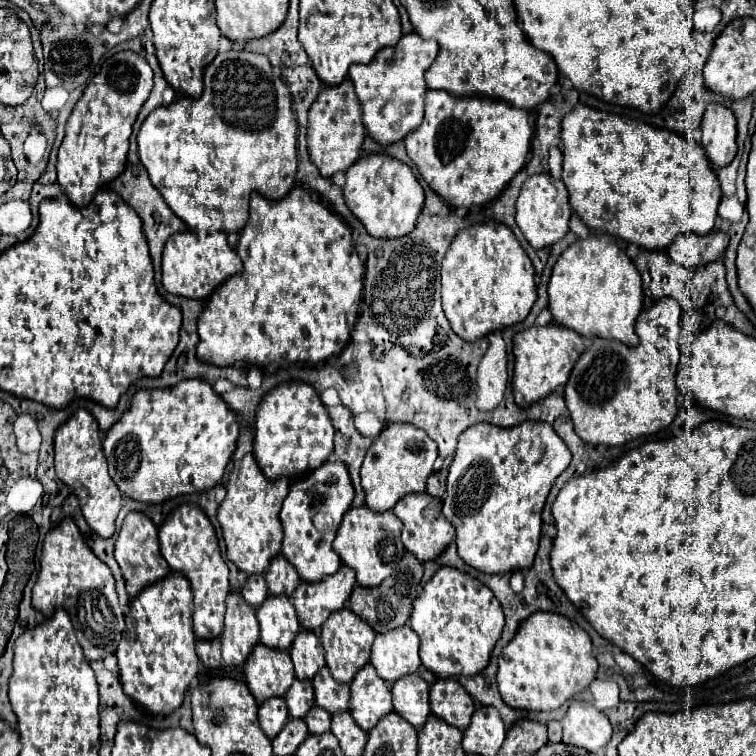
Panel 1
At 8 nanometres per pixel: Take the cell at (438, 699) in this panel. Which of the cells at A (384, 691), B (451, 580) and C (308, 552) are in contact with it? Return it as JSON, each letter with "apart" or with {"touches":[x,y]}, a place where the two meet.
{"A":"apart","B":{"touches":[448,676]},"C":"apart"}

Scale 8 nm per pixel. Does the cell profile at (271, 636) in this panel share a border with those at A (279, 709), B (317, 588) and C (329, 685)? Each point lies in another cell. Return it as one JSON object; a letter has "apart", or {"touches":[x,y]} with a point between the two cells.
{"A":"apart","B":{"touches":[295,612]},"C":"apart"}

